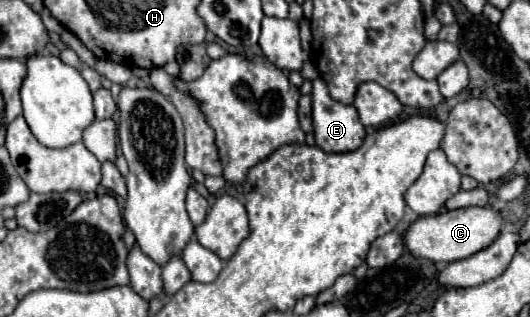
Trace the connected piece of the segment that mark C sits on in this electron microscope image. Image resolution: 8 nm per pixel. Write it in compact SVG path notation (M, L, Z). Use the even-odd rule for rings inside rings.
M461 208L413 220L403 232L403 238L407 250L415 258L425 258L431 262L455 262L487 248L497 238L501 224L503 216L491 208Z

